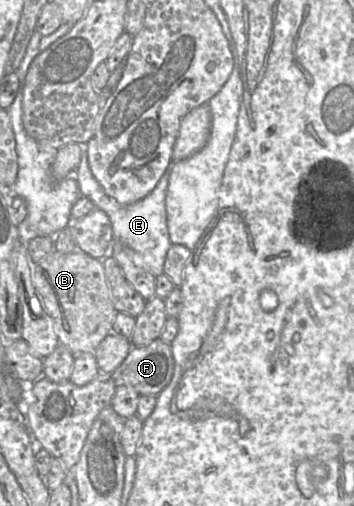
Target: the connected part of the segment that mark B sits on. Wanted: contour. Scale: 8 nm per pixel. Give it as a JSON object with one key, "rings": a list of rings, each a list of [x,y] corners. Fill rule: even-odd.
{"rings":[[[54,248],[34,266],[33,285],[53,320],[60,344],[74,355],[94,353],[102,340],[113,332],[118,312],[111,300],[102,259],[95,259],[80,250],[61,253]]]}

